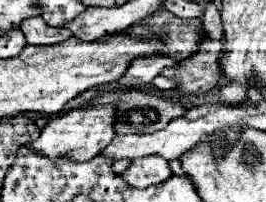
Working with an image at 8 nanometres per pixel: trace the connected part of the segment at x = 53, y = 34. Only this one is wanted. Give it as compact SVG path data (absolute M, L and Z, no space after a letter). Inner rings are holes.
M31 17L31 19L23 21L21 31L25 33L25 39L31 45L53 45L53 43L59 43L71 35L69 31L63 31L61 27L57 27L57 29L49 27L41 17Z

